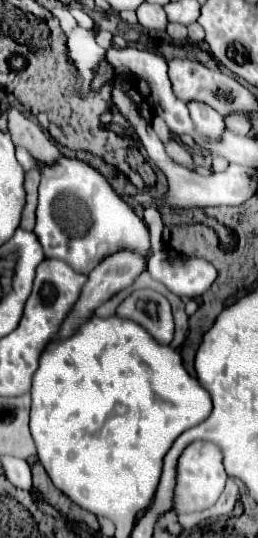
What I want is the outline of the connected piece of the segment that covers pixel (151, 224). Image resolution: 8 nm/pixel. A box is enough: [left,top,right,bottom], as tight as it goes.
[144,205,162,241]

